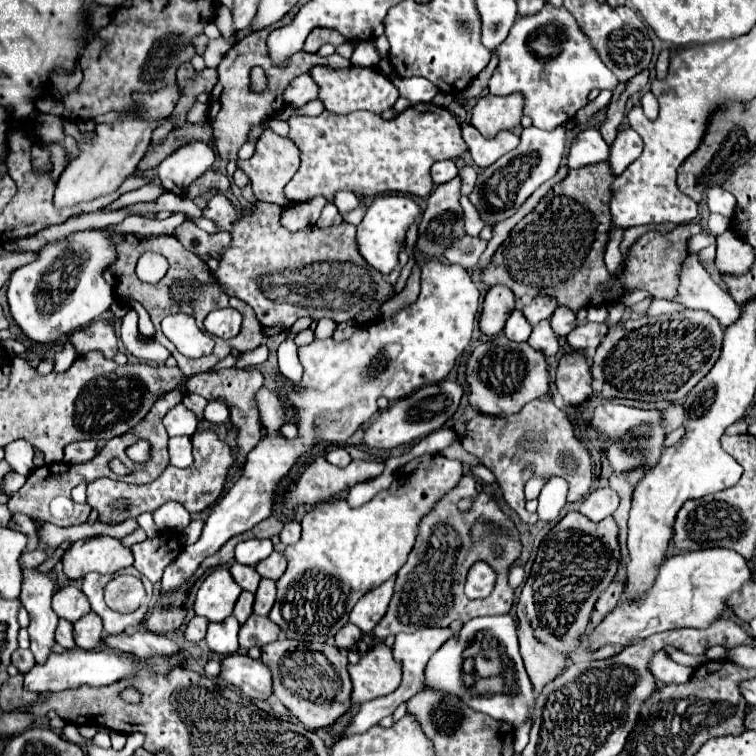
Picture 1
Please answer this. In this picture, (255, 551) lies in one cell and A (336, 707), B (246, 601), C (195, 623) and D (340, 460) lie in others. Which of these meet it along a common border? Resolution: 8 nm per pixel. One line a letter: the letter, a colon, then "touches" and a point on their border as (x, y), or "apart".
A: apart
B: apart
C: apart
D: apart

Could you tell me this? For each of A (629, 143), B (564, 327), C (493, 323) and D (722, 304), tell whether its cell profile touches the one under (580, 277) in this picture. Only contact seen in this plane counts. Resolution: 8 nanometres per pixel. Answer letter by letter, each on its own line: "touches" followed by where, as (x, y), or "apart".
A: touches (611, 169)
B: touches (568, 307)
C: touches (507, 288)
D: touches (679, 277)

